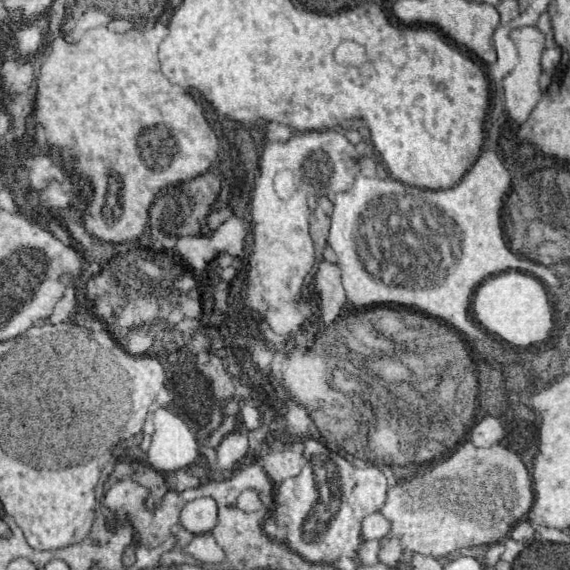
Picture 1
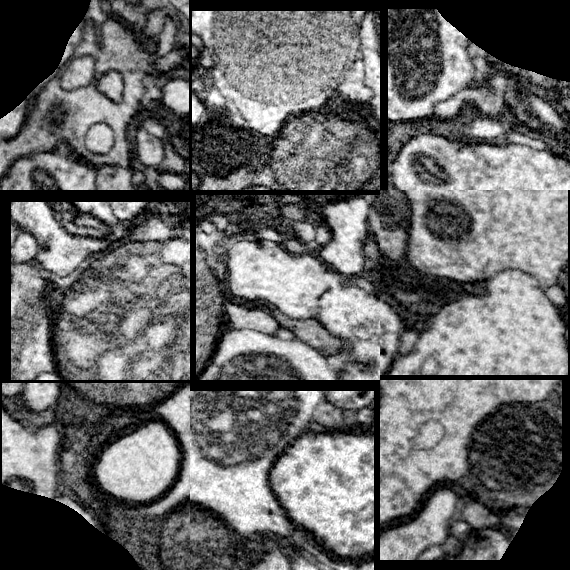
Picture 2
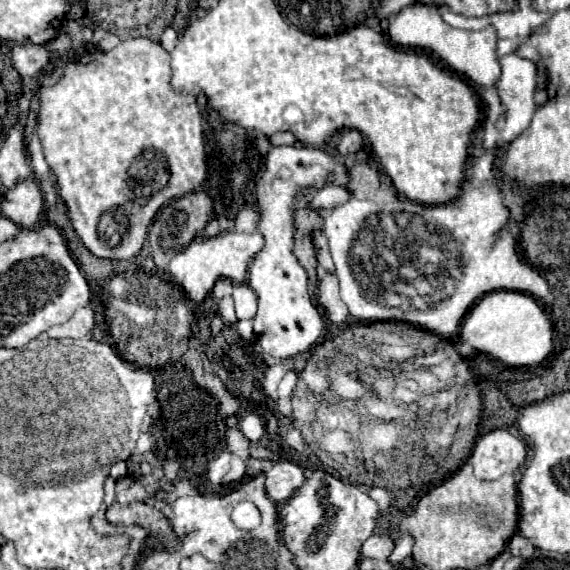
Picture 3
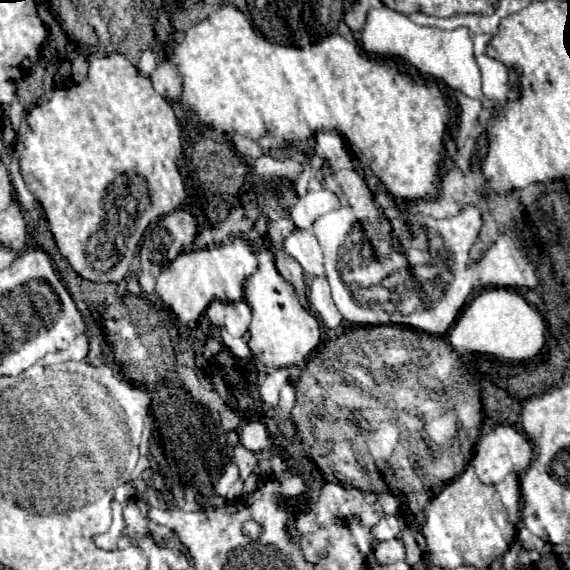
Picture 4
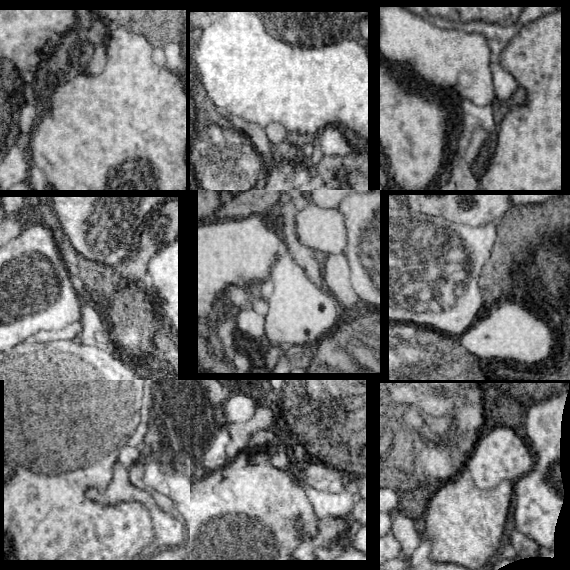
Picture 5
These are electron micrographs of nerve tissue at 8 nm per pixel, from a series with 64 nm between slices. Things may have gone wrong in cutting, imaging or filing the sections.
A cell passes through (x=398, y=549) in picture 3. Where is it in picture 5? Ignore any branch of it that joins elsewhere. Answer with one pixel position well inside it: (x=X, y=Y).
(x=405, y=532)

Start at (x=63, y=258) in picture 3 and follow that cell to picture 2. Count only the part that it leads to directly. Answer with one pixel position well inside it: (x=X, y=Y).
(x=416, y=39)

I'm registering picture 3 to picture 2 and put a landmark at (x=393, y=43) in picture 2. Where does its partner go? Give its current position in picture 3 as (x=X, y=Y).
(x=17, y=318)

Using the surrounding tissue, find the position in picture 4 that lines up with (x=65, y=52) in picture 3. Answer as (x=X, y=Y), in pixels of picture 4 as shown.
(x=41, y=80)

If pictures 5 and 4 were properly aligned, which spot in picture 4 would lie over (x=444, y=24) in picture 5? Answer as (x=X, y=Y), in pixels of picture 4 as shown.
(x=427, y=19)

